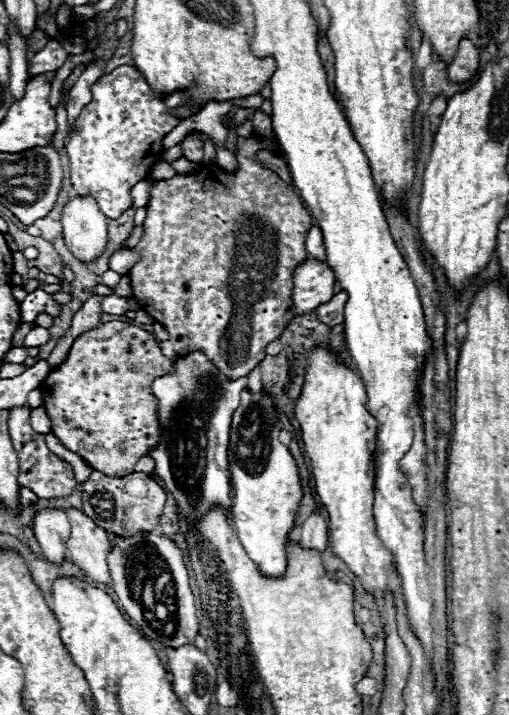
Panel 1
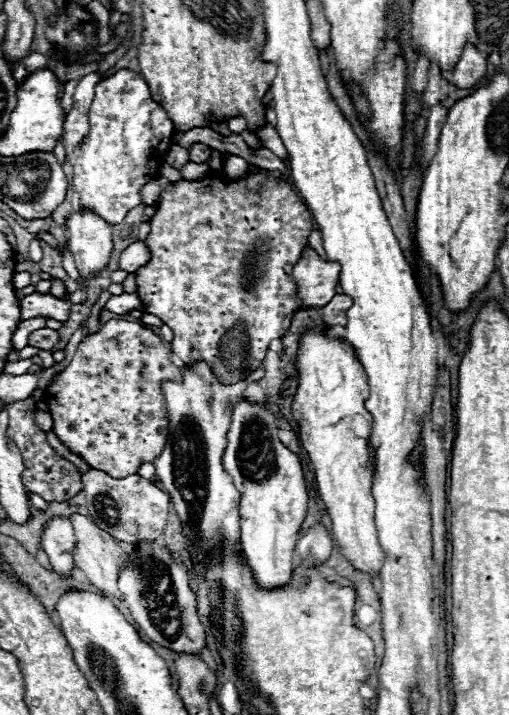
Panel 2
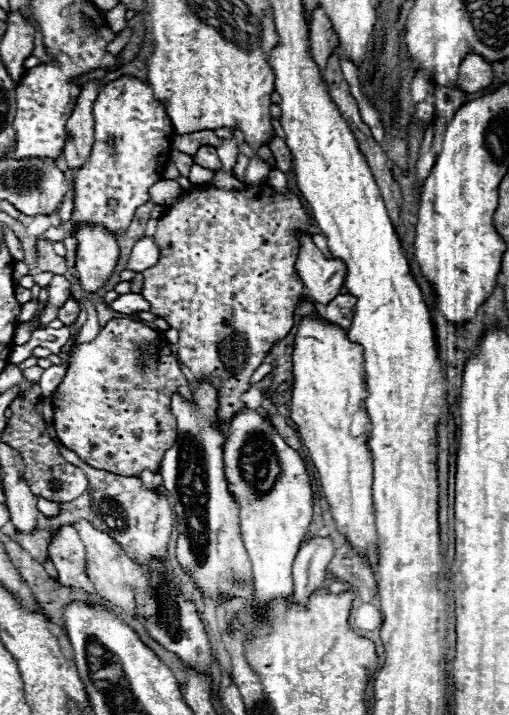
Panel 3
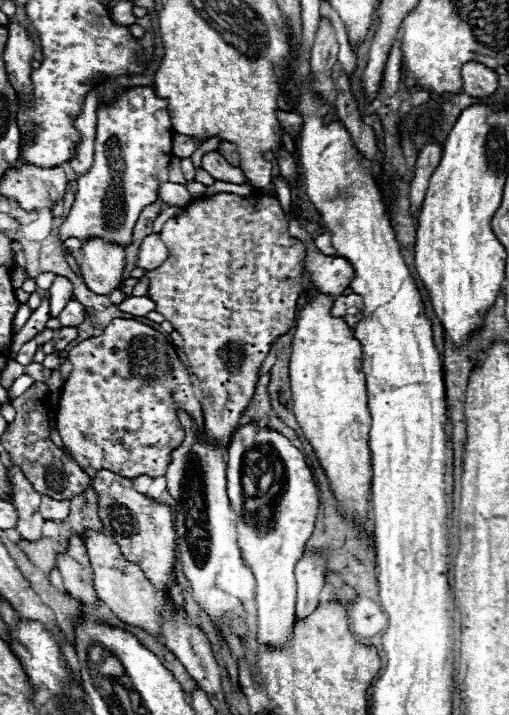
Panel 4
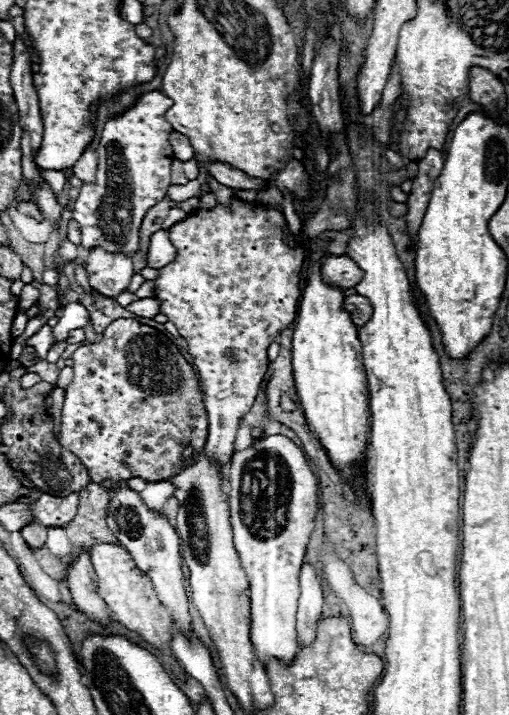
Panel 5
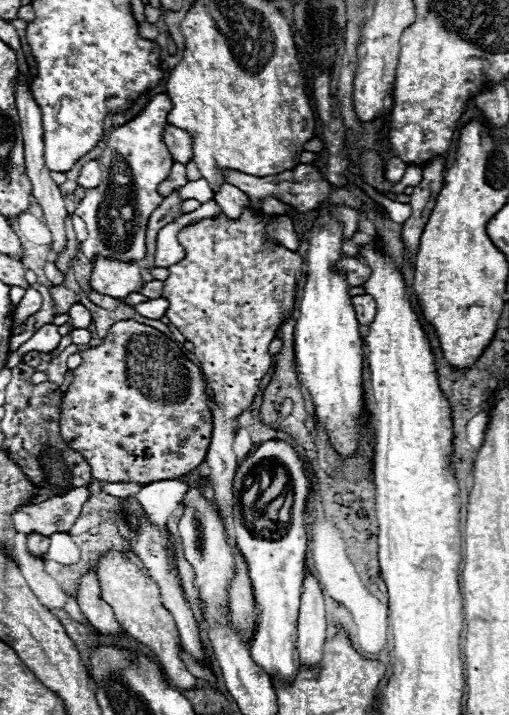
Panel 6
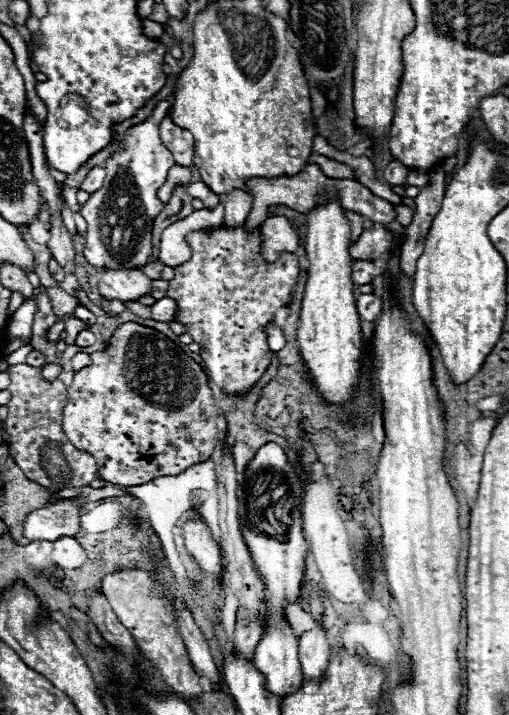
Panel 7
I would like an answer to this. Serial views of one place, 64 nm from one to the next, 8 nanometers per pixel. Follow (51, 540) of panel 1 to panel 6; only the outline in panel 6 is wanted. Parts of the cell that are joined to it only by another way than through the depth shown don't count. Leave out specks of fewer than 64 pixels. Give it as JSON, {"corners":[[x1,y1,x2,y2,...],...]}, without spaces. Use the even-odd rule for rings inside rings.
{"corners":[[90,572,88,576,84,576,80,580,78,604,80,604,80,610,84,612,84,616,90,620,90,624,98,632,110,634,110,636,120,636,124,632,124,628,114,618,112,608,102,600,100,586,98,586,98,580,96,580,94,572]]}

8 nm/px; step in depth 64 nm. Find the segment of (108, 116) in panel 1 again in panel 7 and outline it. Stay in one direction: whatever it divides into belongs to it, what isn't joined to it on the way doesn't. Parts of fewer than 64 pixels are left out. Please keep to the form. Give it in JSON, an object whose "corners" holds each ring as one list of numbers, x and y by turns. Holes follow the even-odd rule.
{"corners":[[168,100,158,102,158,106,156,106,154,114,150,116,150,120,146,120,144,124,138,124,138,126,134,126,126,132,126,138,120,142,120,150,116,150,104,166,104,170,106,170,104,186,98,192,94,192,90,196,90,200,80,210,80,214,86,218,86,224,88,224,84,258,88,260,88,264,92,264,98,270,106,270,106,268,112,268,112,270,118,270,118,268,144,268,146,264,152,262,152,234,150,232,152,232,156,214,160,214,160,210,164,208,164,204,158,200,156,192,166,182,168,170,176,164,172,154,162,144,160,132,158,132,158,126,164,120,170,106,172,104]]}

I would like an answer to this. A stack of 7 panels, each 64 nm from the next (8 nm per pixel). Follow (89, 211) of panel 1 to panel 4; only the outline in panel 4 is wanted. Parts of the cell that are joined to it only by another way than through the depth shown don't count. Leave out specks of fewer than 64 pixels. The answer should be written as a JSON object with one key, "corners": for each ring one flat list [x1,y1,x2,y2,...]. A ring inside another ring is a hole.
{"corners":[[88,240,82,244,84,260,80,262,84,284,96,294,112,294,124,282,126,254,120,246]]}

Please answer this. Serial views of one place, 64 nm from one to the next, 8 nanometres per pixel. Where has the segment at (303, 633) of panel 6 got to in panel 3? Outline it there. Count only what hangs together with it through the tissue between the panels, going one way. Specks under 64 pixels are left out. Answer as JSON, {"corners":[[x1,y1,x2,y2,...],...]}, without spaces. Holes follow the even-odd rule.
{"corners":[[314,538,302,542,298,556,294,560,294,598,302,608,306,608,308,598,324,586,326,566,332,560,334,546,330,538]]}

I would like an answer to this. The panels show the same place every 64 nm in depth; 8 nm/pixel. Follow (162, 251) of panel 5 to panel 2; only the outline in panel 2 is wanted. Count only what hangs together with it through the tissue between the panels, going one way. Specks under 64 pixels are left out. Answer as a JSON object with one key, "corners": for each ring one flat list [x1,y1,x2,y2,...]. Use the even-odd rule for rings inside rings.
{"corners":[[136,240,134,244,130,244,122,258,120,258,120,270,126,270,126,272,136,272,138,268,146,266,150,260,150,248,146,246,144,240]]}

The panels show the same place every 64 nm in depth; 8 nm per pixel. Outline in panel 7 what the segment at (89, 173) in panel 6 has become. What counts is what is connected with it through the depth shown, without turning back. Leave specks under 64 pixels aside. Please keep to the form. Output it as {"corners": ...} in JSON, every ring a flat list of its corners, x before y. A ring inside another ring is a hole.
{"corners":[[94,168,94,170,90,170,90,174,86,176,86,180,80,184,80,188,82,188,84,192,92,194,92,192,100,190,100,186,104,184,104,176,106,176,106,172,104,172,102,168]]}

